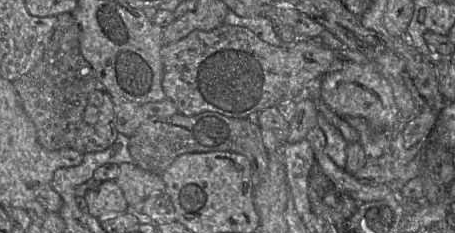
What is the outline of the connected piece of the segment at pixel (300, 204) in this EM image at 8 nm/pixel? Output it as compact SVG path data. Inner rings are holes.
M307 139L297 143L283 143L282 156L285 162L287 181L295 209L300 217L310 213L309 176L316 164L313 148Z

